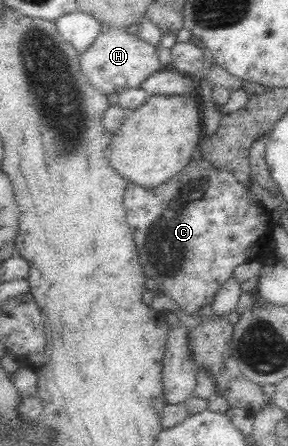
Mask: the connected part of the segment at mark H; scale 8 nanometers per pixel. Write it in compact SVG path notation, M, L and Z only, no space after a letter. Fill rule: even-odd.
M104 28L90 48L80 54L79 63L88 83L106 95L140 88L142 82L161 70L154 46L141 41L136 35L128 35L124 29L116 28Z

